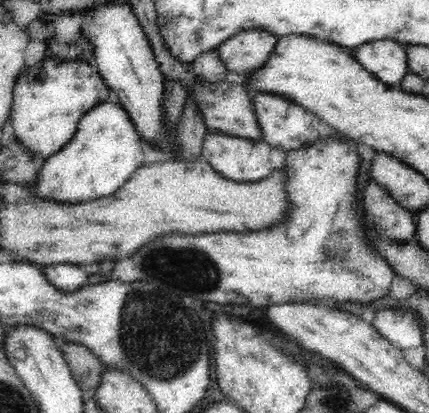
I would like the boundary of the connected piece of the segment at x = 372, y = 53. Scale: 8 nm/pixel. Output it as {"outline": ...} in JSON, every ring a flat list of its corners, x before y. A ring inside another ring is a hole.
{"outline":[[381,39,360,45,354,57,388,86,399,86,405,74,410,72,406,44,394,39]]}

